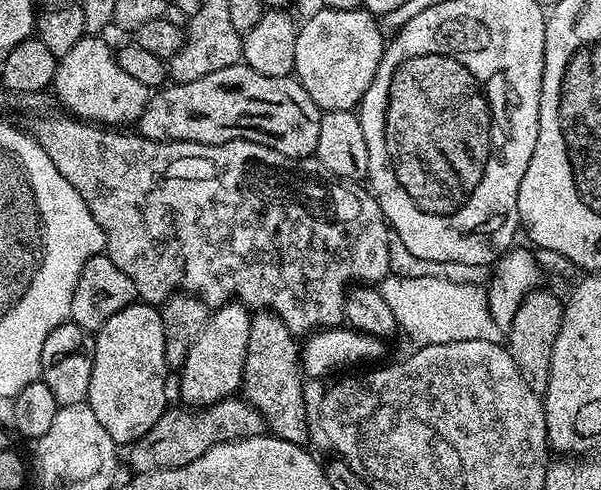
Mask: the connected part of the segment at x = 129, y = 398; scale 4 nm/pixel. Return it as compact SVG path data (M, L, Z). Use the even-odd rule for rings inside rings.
M147 303L127 305L118 315L110 315L95 334L94 359L90 371L87 405L106 427L106 435L117 446L128 447L142 439L169 408L166 339L159 308Z

